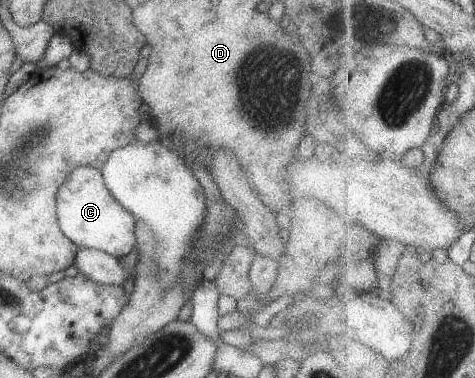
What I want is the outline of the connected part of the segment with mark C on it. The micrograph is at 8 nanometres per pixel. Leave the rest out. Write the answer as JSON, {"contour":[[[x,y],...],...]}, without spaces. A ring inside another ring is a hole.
{"contour":[[[79,166],[68,175],[58,189],[58,223],[60,230],[79,249],[93,248],[114,258],[130,254],[137,240],[134,234],[136,219],[118,204],[105,187],[101,171],[89,166]]]}

